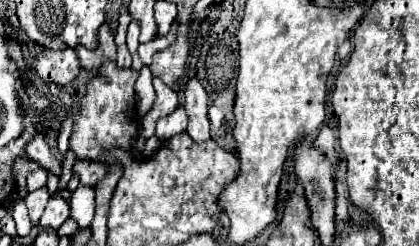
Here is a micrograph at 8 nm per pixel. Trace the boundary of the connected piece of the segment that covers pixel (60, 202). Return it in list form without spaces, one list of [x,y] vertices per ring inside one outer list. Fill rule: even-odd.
[[[54,196],[54,198],[48,200],[48,206],[46,206],[46,210],[44,210],[42,218],[40,218],[40,228],[58,230],[66,222],[68,216],[70,216],[68,202],[64,198],[60,198],[60,196]]]

